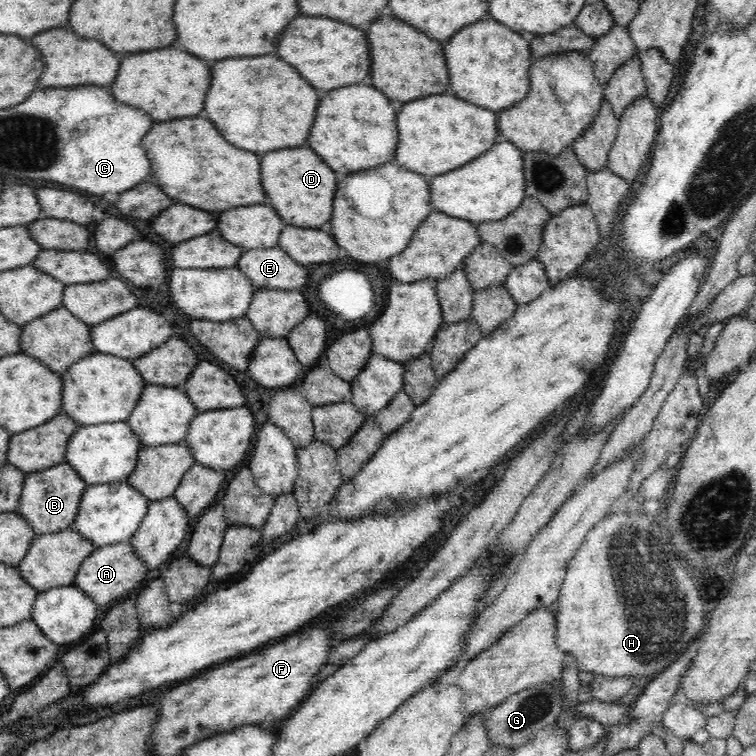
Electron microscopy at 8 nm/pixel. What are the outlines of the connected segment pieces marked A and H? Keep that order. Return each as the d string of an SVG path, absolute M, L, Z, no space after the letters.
M129 542L116 543L97 547L80 566L76 578L74 578L74 586L80 588L84 593L94 599L96 606L101 611L108 611L116 603L128 598L132 590L142 588L142 582L148 576L148 566L138 557L134 547Z
M641 507L634 512L621 510L617 514L609 513L610 518L604 518L594 526L593 530L588 532L587 538L572 560L568 562L564 582L560 588L560 594L556 600L556 645L565 653L569 652L576 658L582 671L590 672L594 676L600 677L630 677L631 680L640 680L640 678L656 677L660 672L666 671L668 666L674 665L674 662L680 658L680 654L687 649L690 642L699 639L700 630L704 628L704 602L698 594L696 584L688 576L688 568L684 567L679 558L676 558L670 538L664 532L664 526L654 523L655 516L648 516L647 512Z

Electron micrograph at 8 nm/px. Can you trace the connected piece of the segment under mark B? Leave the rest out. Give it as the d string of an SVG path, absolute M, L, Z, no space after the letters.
M67 462L50 469L27 473L16 512L22 515L37 536L64 531L75 524L80 500L87 485Z

